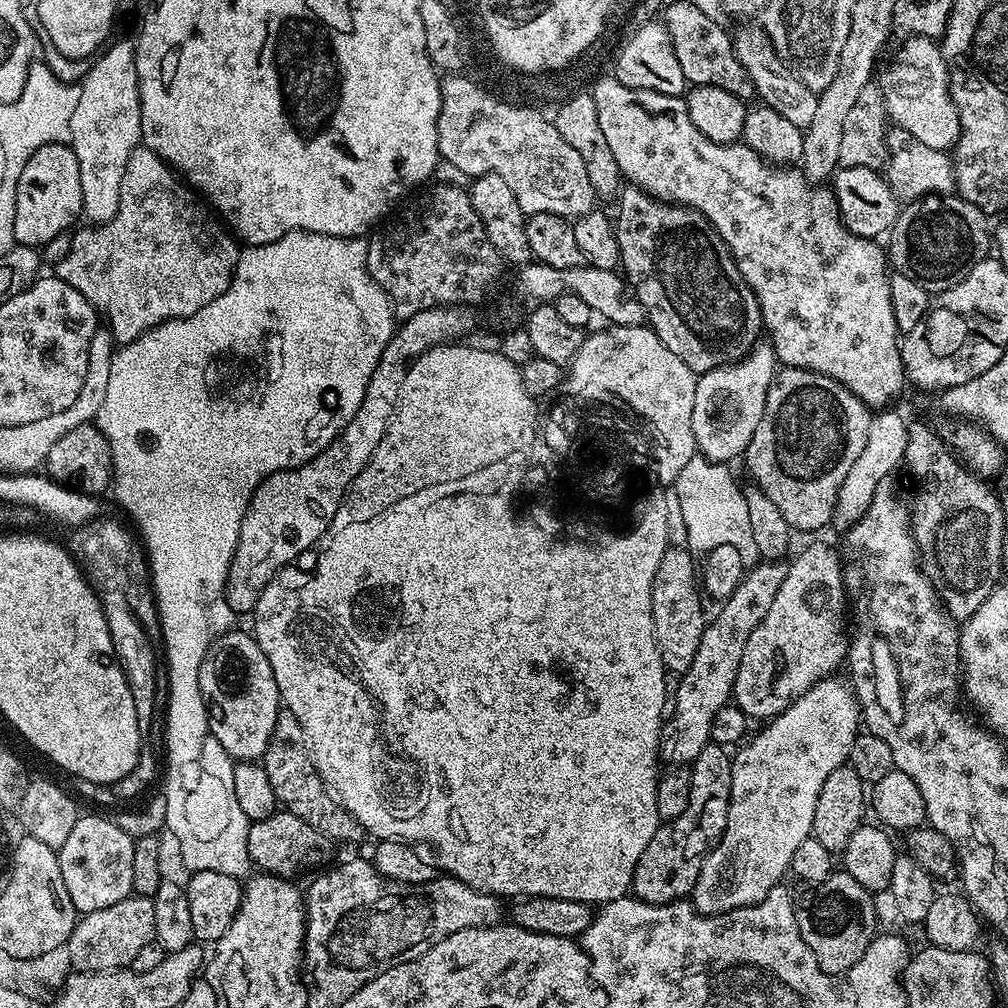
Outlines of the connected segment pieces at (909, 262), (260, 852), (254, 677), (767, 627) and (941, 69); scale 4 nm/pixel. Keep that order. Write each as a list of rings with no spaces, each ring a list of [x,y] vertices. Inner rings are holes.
[[[959,195],[922,196],[899,209],[887,237],[886,255],[895,271],[914,278],[929,294],[939,294],[962,282],[978,262],[989,259],[994,232],[988,229],[988,220],[981,208]]]
[[[277,810],[266,819],[253,821],[248,828],[247,834],[247,852],[249,861],[256,867],[260,866],[261,871],[269,875],[277,875],[285,878],[294,878],[298,872],[304,872],[310,868],[322,868],[329,865],[334,856],[334,848],[336,848],[335,841],[322,834],[308,822],[304,822],[302,818],[287,812],[285,810]]]
[[[229,630],[218,637],[204,655],[202,670],[198,674],[198,682],[202,690],[204,705],[208,707],[208,729],[214,738],[236,762],[256,762],[263,757],[268,744],[275,733],[276,720],[282,709],[278,682],[274,682],[274,674],[270,670],[270,662],[266,662],[266,654],[258,646],[255,635]]]
[[[814,542],[800,551],[792,564],[787,565],[786,578],[783,579],[782,587],[778,590],[777,597],[774,598],[773,605],[770,606],[769,613],[763,618],[762,622],[755,628],[753,634],[747,639],[745,653],[742,654],[742,660],[739,663],[738,674],[735,678],[735,690],[733,692],[733,701],[745,713],[748,718],[762,718],[769,720],[773,716],[780,715],[794,699],[801,696],[810,686],[818,683],[820,680],[831,677],[839,665],[845,663],[848,654],[848,645],[850,643],[848,630],[846,628],[846,610],[848,611],[847,588],[844,587],[843,564],[840,563],[840,555],[837,549],[830,547],[822,542]]]
[[[908,36],[905,41],[900,61],[890,65],[878,80],[891,123],[914,134],[918,142],[948,152],[955,149],[960,136],[960,115],[948,88],[948,64],[941,45],[930,36]]]

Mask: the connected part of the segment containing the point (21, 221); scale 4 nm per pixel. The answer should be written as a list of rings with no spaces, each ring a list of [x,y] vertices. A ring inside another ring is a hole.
[[[71,143],[38,146],[38,150],[30,154],[30,162],[22,166],[22,174],[18,178],[14,202],[16,244],[43,249],[50,238],[58,238],[58,234],[69,231],[77,223],[75,220],[81,219],[82,210],[81,175]]]

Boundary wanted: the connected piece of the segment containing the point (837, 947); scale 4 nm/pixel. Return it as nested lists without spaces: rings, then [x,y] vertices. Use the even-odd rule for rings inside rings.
[[[843,870],[835,871],[811,892],[812,896],[799,901],[797,905],[799,932],[824,973],[831,976],[845,975],[860,960],[876,934],[878,927],[873,897],[852,875]]]

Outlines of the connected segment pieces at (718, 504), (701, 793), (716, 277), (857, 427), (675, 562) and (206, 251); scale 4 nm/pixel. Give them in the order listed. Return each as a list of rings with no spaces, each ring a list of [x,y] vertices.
[[[701,454],[692,456],[690,462],[682,468],[675,483],[672,485],[677,501],[680,503],[684,524],[687,528],[686,544],[687,547],[696,554],[705,554],[723,544],[730,544],[740,552],[742,562],[753,560],[755,564],[759,563],[760,555],[758,546],[755,545],[754,536],[751,533],[751,523],[749,507],[746,506],[743,489],[738,486],[733,474],[730,472],[731,467],[721,462],[713,462]]]
[[[709,742],[702,754],[692,760],[690,775],[690,806],[686,806],[686,814],[674,821],[661,823],[654,838],[650,838],[650,846],[642,850],[640,864],[632,875],[631,891],[635,899],[647,904],[672,904],[685,899],[698,882],[700,865],[705,856],[726,830],[732,781],[732,756],[729,749]]]
[[[635,186],[621,187],[619,200],[620,209],[614,212],[614,223],[622,272],[638,302],[642,302],[647,323],[658,334],[666,350],[678,354],[678,358],[697,374],[742,360],[762,336],[760,304],[741,276],[736,259],[712,229],[712,223],[693,208],[657,200]]]
[[[781,367],[766,394],[761,422],[742,455],[742,461],[752,475],[751,483],[760,488],[774,506],[778,506],[782,518],[786,518],[788,525],[797,533],[827,529],[832,523],[839,488],[850,466],[865,449],[872,418],[870,409],[834,378],[801,368]]]
[[[668,547],[666,554],[662,554],[662,562],[658,562],[654,586],[650,590],[654,638],[669,673],[683,674],[688,669],[690,662],[694,662],[698,642],[702,642],[704,633],[706,615],[700,605],[702,592],[698,587],[698,564],[692,559],[693,553],[687,547]]]
[[[139,146],[130,154],[122,174],[118,212],[104,224],[77,227],[72,232],[70,254],[54,265],[54,274],[74,286],[92,305],[108,304],[106,324],[117,341],[136,340],[165,320],[184,320],[228,289],[240,261],[241,249],[236,248],[233,233],[211,211],[204,212],[204,208],[205,201],[178,178],[162,157]]]

